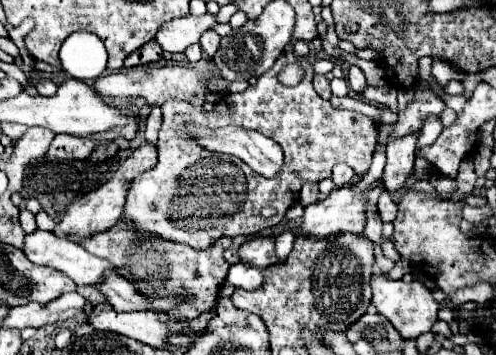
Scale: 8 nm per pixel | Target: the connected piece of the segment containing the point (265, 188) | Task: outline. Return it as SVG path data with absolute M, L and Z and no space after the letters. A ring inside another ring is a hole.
M283 52L277 58L277 62L273 64L273 68L257 78L255 86L249 86L241 94L223 96L211 112L187 112L187 114L163 116L163 126L159 130L159 142L157 142L159 162L155 168L139 174L131 182L129 192L127 192L127 202L123 208L123 220L127 220L127 230L129 232L147 232L147 234L171 240L171 242L189 244L191 248L197 248L197 250L207 250L221 236L231 236L231 238L239 234L255 236L257 232L279 224L285 218L285 212L289 210L289 206L293 206L295 200L299 198L301 186L309 180L319 182L323 178L329 178L331 168L337 162L349 164L357 176L363 176L369 170L371 156L375 150L375 140L377 140L375 124L363 114L333 108L327 100L323 100L313 90L311 80L313 80L313 66L309 64L309 60L299 58L293 52ZM287 64L299 64L305 70L305 76L297 86L285 86L279 82L279 72ZM193 126L203 126L203 128L251 126L255 132L263 132L265 136L269 136L283 148L285 164L273 178L261 178L239 158L201 148L197 138L189 130ZM267 206L273 208L275 214L269 218L263 218L263 208Z

